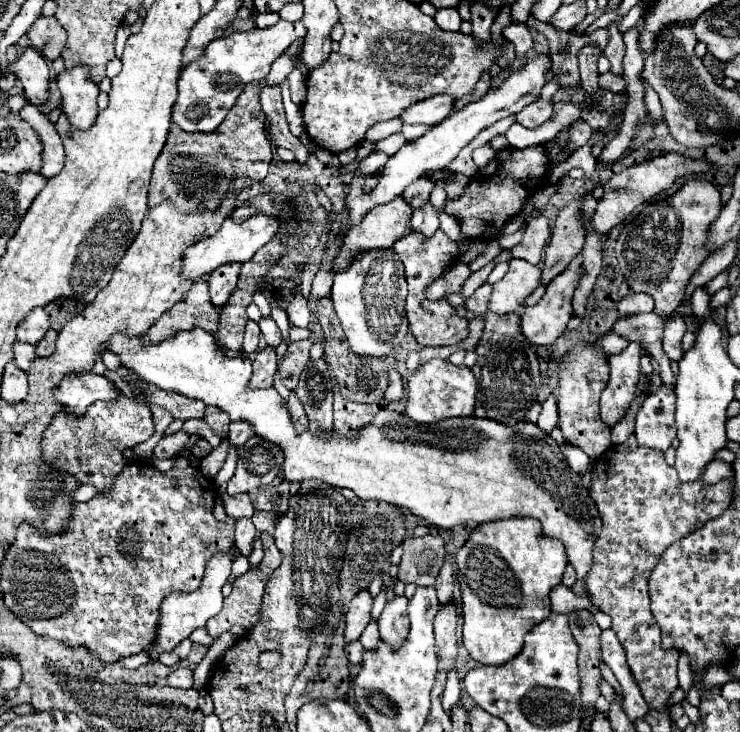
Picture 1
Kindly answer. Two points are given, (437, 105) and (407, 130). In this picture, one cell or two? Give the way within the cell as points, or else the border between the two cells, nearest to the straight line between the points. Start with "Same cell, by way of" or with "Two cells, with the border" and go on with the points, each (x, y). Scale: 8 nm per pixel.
Two cells, with the border (404, 124), (421, 124), (427, 125), (427, 127), (431, 127)

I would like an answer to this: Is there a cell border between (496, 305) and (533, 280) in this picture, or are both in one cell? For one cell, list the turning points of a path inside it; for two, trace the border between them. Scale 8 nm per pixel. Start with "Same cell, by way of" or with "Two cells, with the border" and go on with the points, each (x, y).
Same cell, by way of (512, 287)

